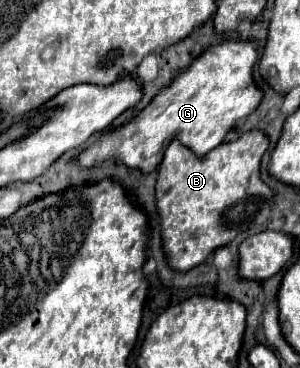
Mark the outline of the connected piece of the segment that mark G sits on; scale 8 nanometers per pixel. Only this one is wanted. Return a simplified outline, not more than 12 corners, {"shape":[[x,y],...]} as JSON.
{"shape":[[257,44],[205,48],[129,122],[75,158],[151,174],[197,156],[261,104]]}

